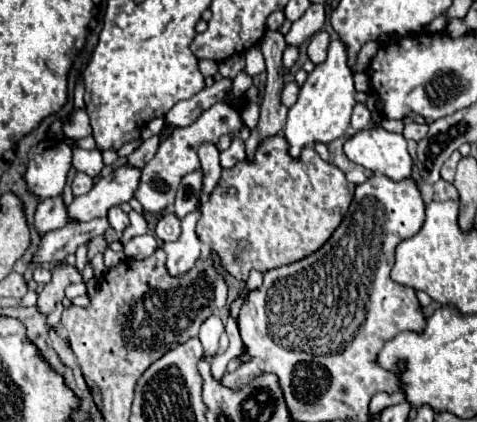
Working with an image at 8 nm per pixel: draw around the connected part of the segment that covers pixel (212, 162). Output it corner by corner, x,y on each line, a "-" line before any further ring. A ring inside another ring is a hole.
203,143
203,147
199,149
199,161
201,161
201,171
203,171
201,197
205,197
205,195
211,195
211,191
217,187
219,177
221,177
217,147
211,143

